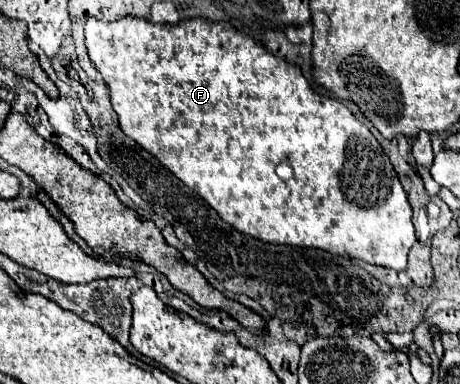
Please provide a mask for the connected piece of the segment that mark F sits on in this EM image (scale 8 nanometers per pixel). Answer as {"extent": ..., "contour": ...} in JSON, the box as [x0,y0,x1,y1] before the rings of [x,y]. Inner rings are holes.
{"extent":[84,17,416,269],"contour":[[[90,17],[84,25],[84,37],[86,37],[86,49],[90,55],[90,61],[100,71],[102,79],[106,81],[106,85],[110,89],[112,107],[120,117],[120,129],[130,139],[134,139],[142,149],[146,149],[150,155],[154,155],[182,183],[186,183],[190,189],[194,189],[236,231],[256,237],[264,243],[314,247],[314,249],[328,251],[332,255],[356,257],[356,259],[372,263],[372,265],[384,265],[384,267],[392,267],[392,269],[406,267],[406,257],[408,257],[410,247],[416,241],[416,231],[412,225],[412,207],[410,207],[406,193],[396,177],[396,171],[392,169],[390,159],[382,151],[376,137],[368,131],[368,127],[362,125],[350,113],[348,107],[312,91],[312,87],[304,79],[300,67],[274,57],[262,45],[256,43],[251,36],[234,29],[226,21],[212,23],[206,19],[184,19],[184,21],[178,21],[176,25],[166,25],[166,23],[158,25],[158,23],[152,23],[146,19],[138,19],[138,17],[124,17],[114,23],[104,23],[104,21]],[[280,163],[288,163],[294,169],[294,177],[290,177],[288,181],[282,181],[276,175],[276,165],[280,165]]]}

